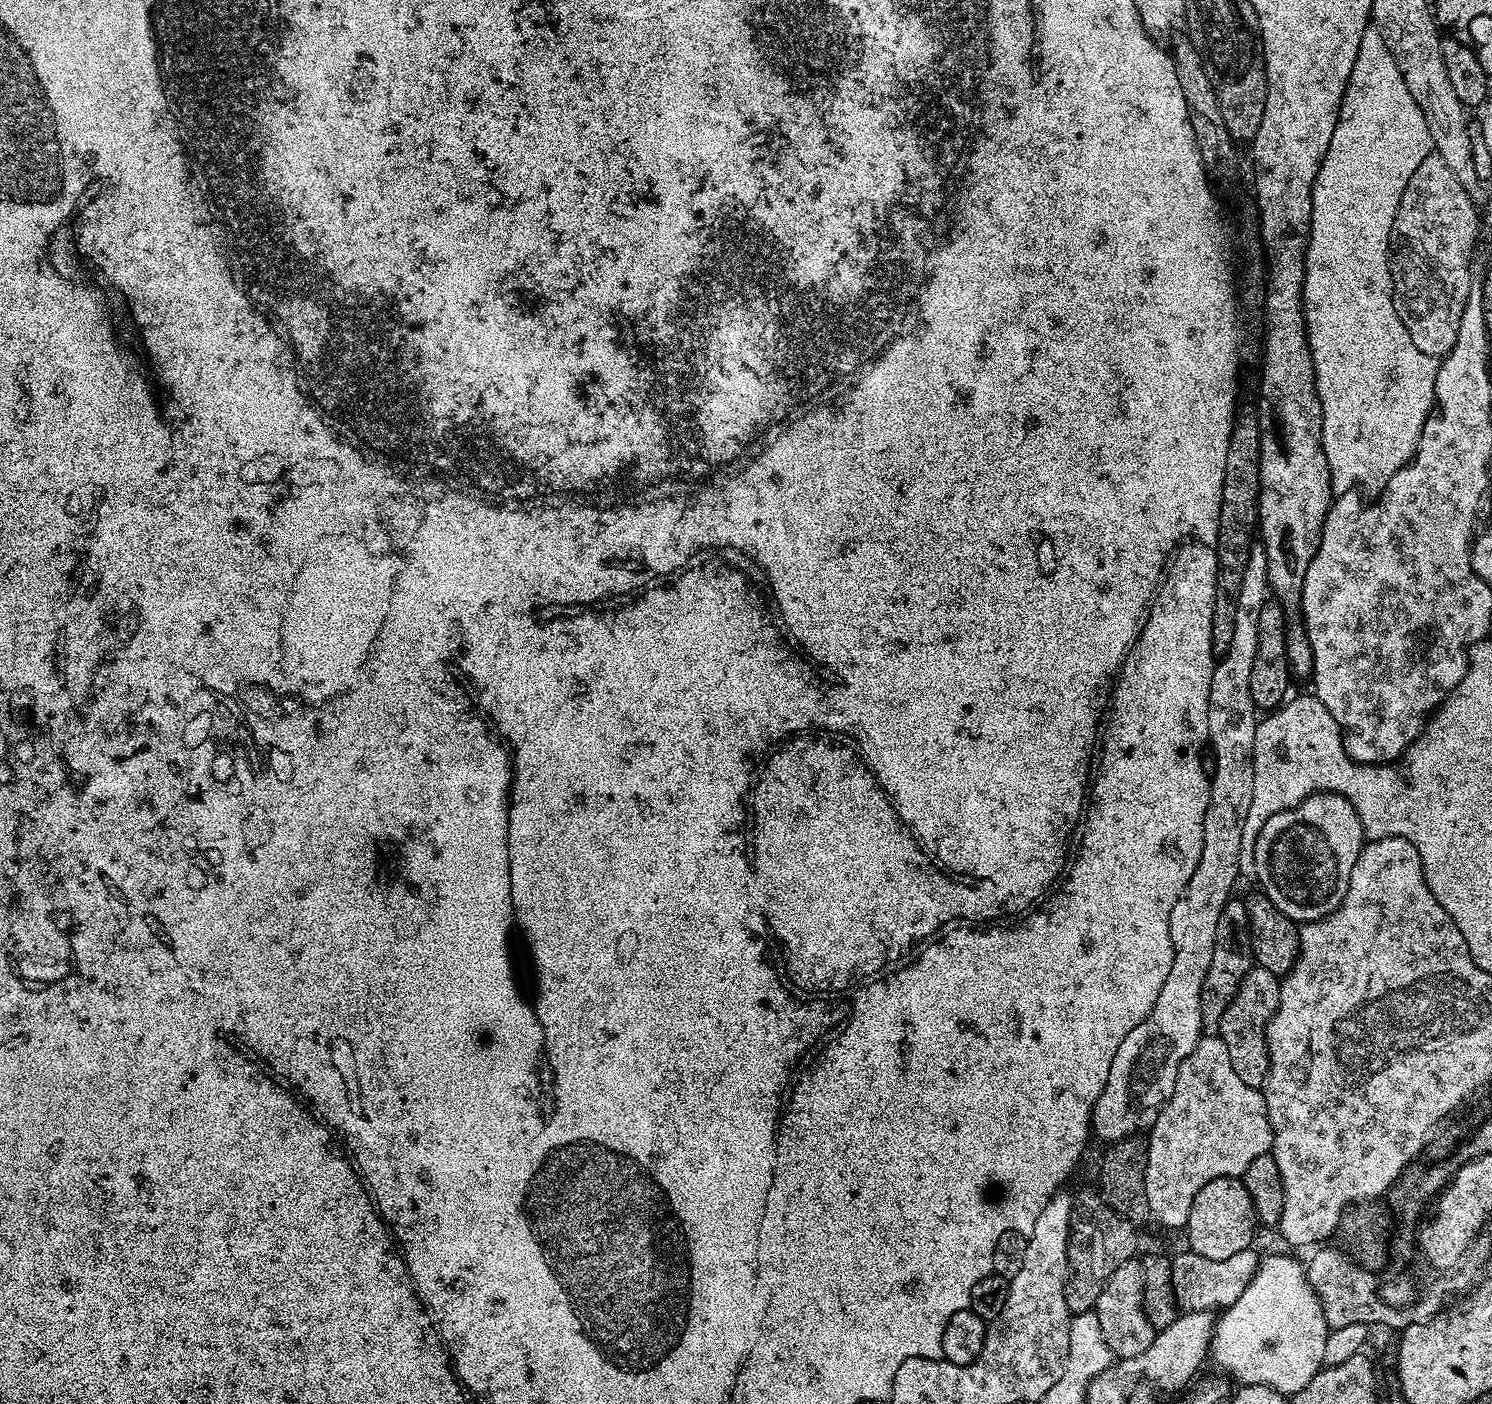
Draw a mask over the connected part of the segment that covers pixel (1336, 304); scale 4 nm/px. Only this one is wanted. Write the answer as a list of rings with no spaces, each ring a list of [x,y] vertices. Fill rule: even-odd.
[[[1375,26],[1368,27],[1362,34],[1362,42],[1358,46],[1358,58],[1354,62],[1354,70],[1348,79],[1348,85],[1342,98],[1340,116],[1334,126],[1334,134],[1330,138],[1330,146],[1324,155],[1324,161],[1316,175],[1312,186],[1312,221],[1308,227],[1308,248],[1304,251],[1304,325],[1308,335],[1308,346],[1312,351],[1312,362],[1316,371],[1316,389],[1322,402],[1322,446],[1326,450],[1326,462],[1330,466],[1333,493],[1359,490],[1361,493],[1379,494],[1394,478],[1394,474],[1402,465],[1412,460],[1412,455],[1420,447],[1420,435],[1424,423],[1433,415],[1436,402],[1436,369],[1437,357],[1422,354],[1418,346],[1414,346],[1406,326],[1402,326],[1402,318],[1398,318],[1398,310],[1392,301],[1392,271],[1388,265],[1388,239],[1394,226],[1394,218],[1398,210],[1398,202],[1402,202],[1402,190],[1410,182],[1414,170],[1422,166],[1427,156],[1433,155],[1430,130],[1426,126],[1426,118],[1414,102],[1414,94],[1406,90],[1406,78],[1402,78],[1402,70],[1398,70],[1398,62],[1394,62],[1394,54],[1386,46],[1382,34]]]

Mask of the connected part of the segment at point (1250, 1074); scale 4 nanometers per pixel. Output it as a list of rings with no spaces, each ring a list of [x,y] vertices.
[[[1259,966],[1253,968],[1242,978],[1238,986],[1238,994],[1226,1006],[1226,1014],[1222,1014],[1220,1023],[1220,1041],[1226,1046],[1226,1051],[1230,1054],[1230,1062],[1234,1065],[1234,1070],[1246,1086],[1254,1086],[1263,1089],[1268,1077],[1268,1067],[1270,1058],[1268,1057],[1268,1043],[1266,1042],[1266,1030],[1270,1018],[1278,1010],[1280,1001],[1281,977],[1270,974],[1270,970]]]

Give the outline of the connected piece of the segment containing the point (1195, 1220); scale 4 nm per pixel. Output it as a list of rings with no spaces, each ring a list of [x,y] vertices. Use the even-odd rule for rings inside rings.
[[[1238,1176],[1214,1178],[1214,1182],[1206,1182],[1198,1194],[1194,1194],[1194,1206],[1190,1206],[1190,1218],[1186,1235],[1187,1247],[1194,1254],[1202,1254],[1202,1258],[1221,1260],[1238,1254],[1238,1250],[1252,1248],[1252,1239],[1256,1236],[1258,1221],[1254,1202],[1250,1202],[1243,1179]]]

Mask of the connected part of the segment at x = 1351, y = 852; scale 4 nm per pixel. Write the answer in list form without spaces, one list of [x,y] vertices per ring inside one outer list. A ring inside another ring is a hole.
[[[1316,792],[1298,806],[1274,814],[1254,842],[1255,883],[1293,922],[1321,920],[1344,901],[1350,870],[1366,843],[1364,827],[1350,802],[1333,792]]]

